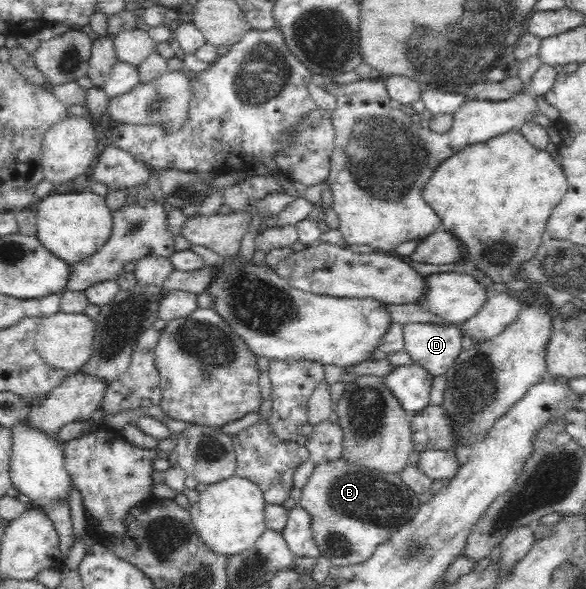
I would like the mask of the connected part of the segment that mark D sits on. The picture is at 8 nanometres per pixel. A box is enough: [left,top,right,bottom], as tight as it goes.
[403,323,462,376]

